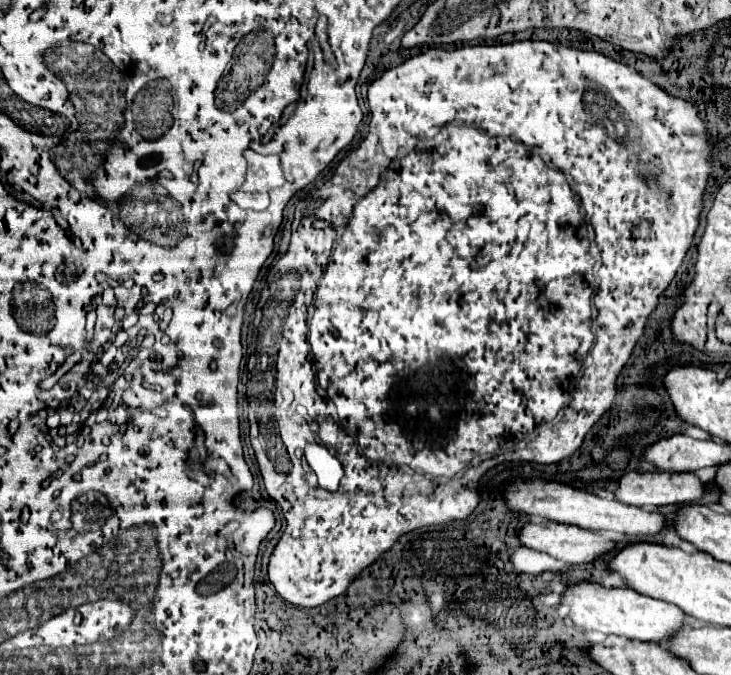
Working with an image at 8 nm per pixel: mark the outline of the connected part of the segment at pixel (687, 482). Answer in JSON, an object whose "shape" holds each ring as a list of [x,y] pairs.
{"shape":[[[628,472],[620,478],[614,496],[632,506],[670,506],[670,504],[696,504],[706,492],[706,484],[694,472]]]}

